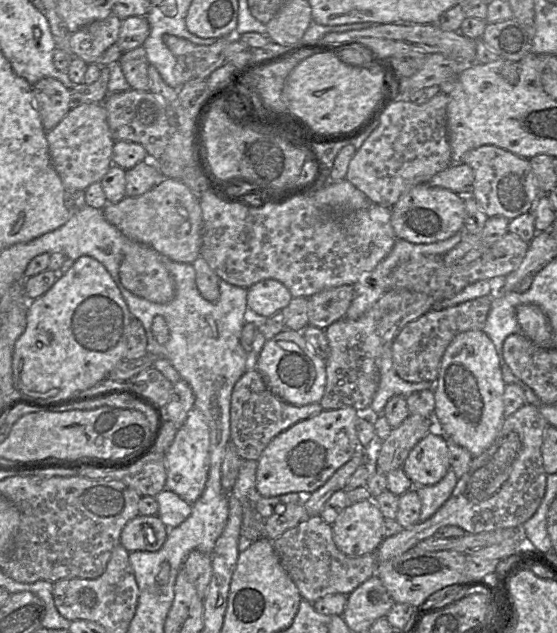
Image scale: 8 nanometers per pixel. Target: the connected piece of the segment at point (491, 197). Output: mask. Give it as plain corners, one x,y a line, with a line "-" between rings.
482,145
467,151
461,163
469,165
474,172
472,197
488,216
504,216
514,219
532,209
533,203
541,195
537,178
529,159
494,145

